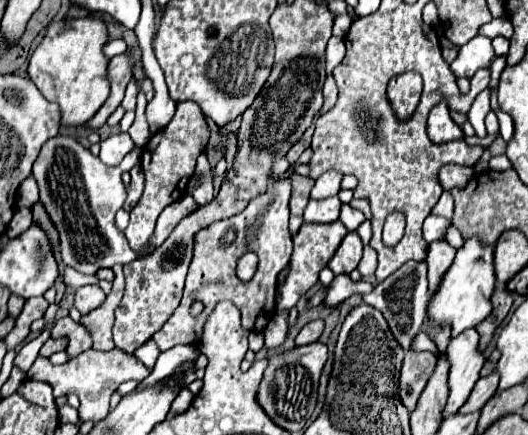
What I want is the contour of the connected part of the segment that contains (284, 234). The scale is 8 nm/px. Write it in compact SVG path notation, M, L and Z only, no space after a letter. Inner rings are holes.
M285 175L279 181L271 181L267 185L267 191L251 199L249 205L239 215L217 221L215 229L201 229L195 235L195 255L187 273L183 299L179 307L171 313L169 321L153 335L153 341L159 345L161 351L167 351L179 343L197 343L199 333L203 329L203 321L207 319L207 313L211 313L211 309L221 299L233 301L235 307L241 311L243 329L261 331L269 323L269 319L275 313L277 275L285 269L293 251L291 233L287 227L289 197L291 197L291 177ZM247 251L257 253L259 265L257 265L255 277L249 283L243 283L235 275L235 265L237 265L237 259ZM195 301L201 301L205 305L203 317L199 315L195 317L189 313Z

